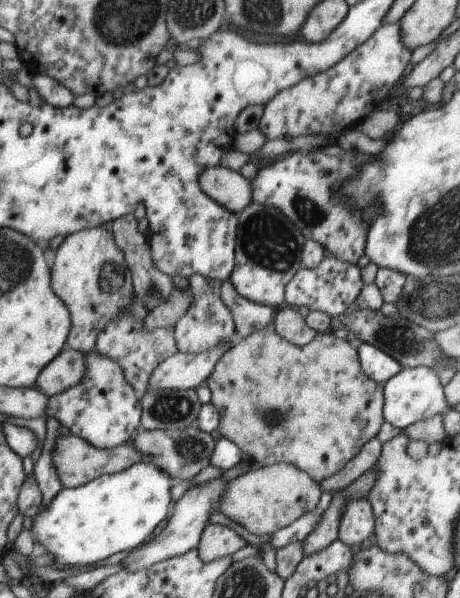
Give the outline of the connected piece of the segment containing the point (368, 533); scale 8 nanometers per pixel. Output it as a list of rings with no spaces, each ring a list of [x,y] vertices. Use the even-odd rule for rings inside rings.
[[[367,497],[349,500],[343,506],[343,514],[339,522],[339,541],[355,550],[373,536],[374,530],[375,515]]]

